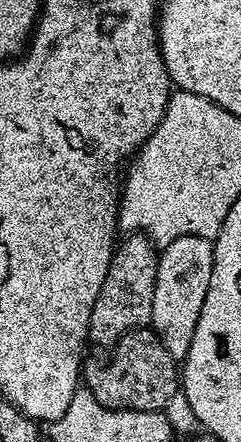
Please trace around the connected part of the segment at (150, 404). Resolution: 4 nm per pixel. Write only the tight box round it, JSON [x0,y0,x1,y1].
[82,327,182,411]

